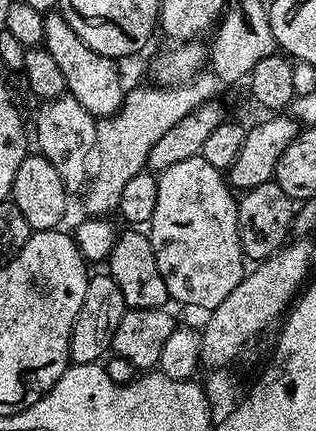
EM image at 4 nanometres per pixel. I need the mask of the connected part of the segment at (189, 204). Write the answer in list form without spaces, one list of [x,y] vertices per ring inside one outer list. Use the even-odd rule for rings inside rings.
[[[197,156],[170,164],[170,168],[158,174],[158,205],[150,223],[150,237],[154,248],[154,260],[158,260],[158,272],[162,274],[245,274],[246,257],[240,242],[224,242],[232,238],[232,222],[239,224],[238,198],[221,170]]]

